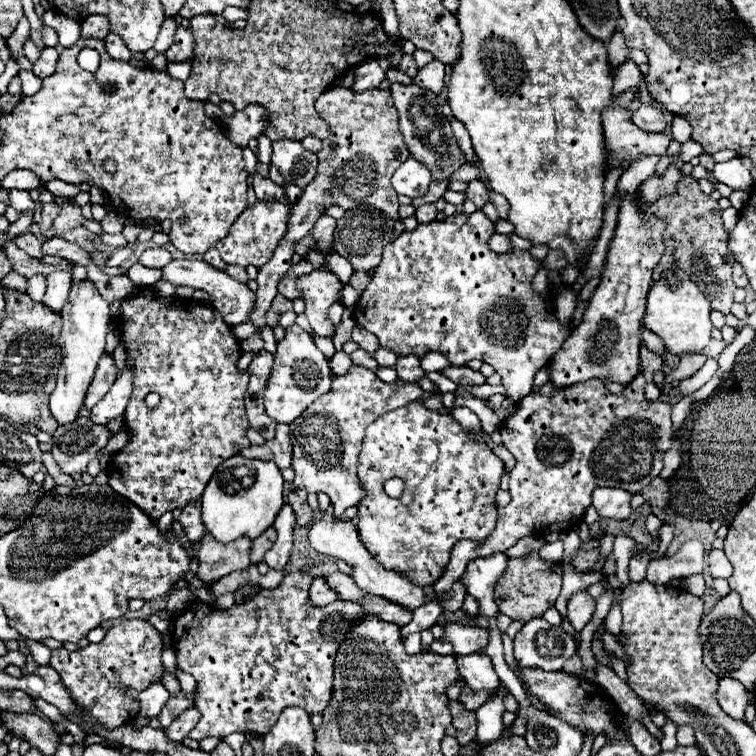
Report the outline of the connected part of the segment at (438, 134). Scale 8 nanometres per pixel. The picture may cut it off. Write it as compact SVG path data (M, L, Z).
M394 83L390 87L390 91L392 91L394 105L398 109L398 115L400 115L400 129L402 129L404 141L410 149L410 155L416 157L418 161L422 161L430 169L432 179L450 179L450 175L462 163L466 163L466 159L458 149L456 137L452 135L450 121L444 117L442 107L436 103L436 93L424 89L416 83L410 83L410 85Z

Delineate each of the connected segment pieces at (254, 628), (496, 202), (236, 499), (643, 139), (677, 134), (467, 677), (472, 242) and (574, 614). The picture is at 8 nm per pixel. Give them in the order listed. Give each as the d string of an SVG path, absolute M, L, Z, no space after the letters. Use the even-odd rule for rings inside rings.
M286 573L282 583L274 589L260 589L252 599L244 601L242 605L232 605L230 609L218 609L218 607L212 607L212 605L206 605L202 601L194 601L190 605L190 609L182 615L182 619L188 621L188 625L184 625L184 631L178 633L178 629L174 627L172 631L172 643L174 643L174 649L176 649L176 659L178 659L178 667L186 673L190 673L198 687L196 687L196 695L194 695L194 707L200 711L200 721L198 725L190 731L190 737L200 741L204 737L218 737L218 739L224 739L226 735L230 733L256 733L256 735L266 735L272 727L274 727L274 721L278 721L282 709L286 707L292 707L292 705L298 705L302 707L308 715L314 715L314 713L322 713L332 697L332 687L334 687L334 657L338 653L338 645L342 645L342 641L346 639L346 633L356 625L356 621L360 621L364 617L364 609L362 605L358 605L358 601L334 601L326 607L314 607L310 605L310 597L308 597L308 589L310 589L310 581L314 577L308 575L308 573Z
M488 191L490 193L490 203L496 207L498 211L498 217L500 219L506 219L508 217L508 201L500 195L500 193L494 193L494 191Z
M234 455L220 463L200 497L202 521L208 533L220 543L230 543L238 537L256 539L274 523L282 505L284 479L280 475L280 469L270 461L246 459L242 455Z
M626 91L618 101L610 103L602 111L602 125L608 147L608 171L622 161L634 161L638 155L664 155L670 139L662 133L646 133L638 129L630 113L626 111L628 101L632 99L632 91Z
M674 115L670 129L672 129L674 139L680 141L680 143L686 143L690 139L690 135L692 135L692 125L688 123L686 115Z
M456 655L456 659L458 659L460 677L466 681L470 689L476 691L484 689L492 697L502 685L488 655L464 655L464 657Z
M460 213L446 217L444 221L432 221L418 225L414 231L404 231L386 245L382 263L372 271L370 283L354 307L356 325L374 333L380 347L394 351L396 355L424 357L430 351L438 351L448 357L452 365L466 365L472 359L486 361L504 379L506 399L520 401L532 391L534 375L558 353L566 341L570 327L562 327L554 315L554 305L548 295L536 295L532 291L532 277L538 271L540 261L532 259L528 251L512 251L498 255L488 247L488 237L494 233L494 223L482 213Z
M578 591L568 599L568 619L576 631L582 631L582 627L592 619L596 601L586 593Z

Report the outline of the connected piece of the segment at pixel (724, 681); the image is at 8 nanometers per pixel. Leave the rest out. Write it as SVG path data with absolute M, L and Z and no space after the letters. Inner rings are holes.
M730 677L720 679L720 689L718 689L716 697L718 697L720 707L734 719L742 719L744 709L750 703L748 689L740 681L734 681Z

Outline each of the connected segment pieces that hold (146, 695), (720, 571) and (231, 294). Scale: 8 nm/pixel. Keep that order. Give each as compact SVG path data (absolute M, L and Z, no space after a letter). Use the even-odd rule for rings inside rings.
M162 683L150 685L146 691L141 692L128 689L126 694L140 701L140 715L144 715L144 717L148 717L148 719L158 717L160 709L166 705L166 701L168 701L168 697L170 697L170 693L166 691L166 687L164 687Z
M712 549L710 551L710 573L712 577L722 577L722 579L728 579L732 575L732 563L726 559L724 551L718 551L718 549Z
M174 259L166 267L162 267L160 271L162 271L162 279L170 281L174 287L184 285L184 287L190 287L190 289L204 289L212 297L212 305L222 313L222 317L228 325L244 323L246 317L248 317L248 311L252 309L254 293L244 283L238 283L230 275L214 269L212 265L208 265L200 259L192 259L192 261L190 259L178 259L178 261Z

